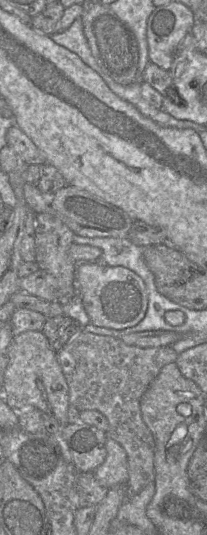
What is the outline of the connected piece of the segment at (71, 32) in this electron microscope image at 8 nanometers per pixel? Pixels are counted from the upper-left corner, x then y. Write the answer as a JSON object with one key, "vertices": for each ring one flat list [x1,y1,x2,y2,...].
{"vertices":[[81,18,76,19,64,32,54,33,50,37,56,44,78,55,86,65,92,68,104,80,106,84,111,83,112,85,116,85,125,90,126,86,112,80,96,62,84,35]]}

